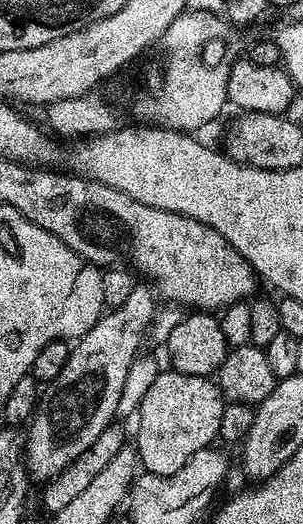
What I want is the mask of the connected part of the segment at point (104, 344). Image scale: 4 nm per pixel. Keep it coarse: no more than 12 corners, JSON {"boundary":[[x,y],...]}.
{"boundary":[[130,289],[71,344],[26,424],[43,485],[117,418],[157,296]]}

